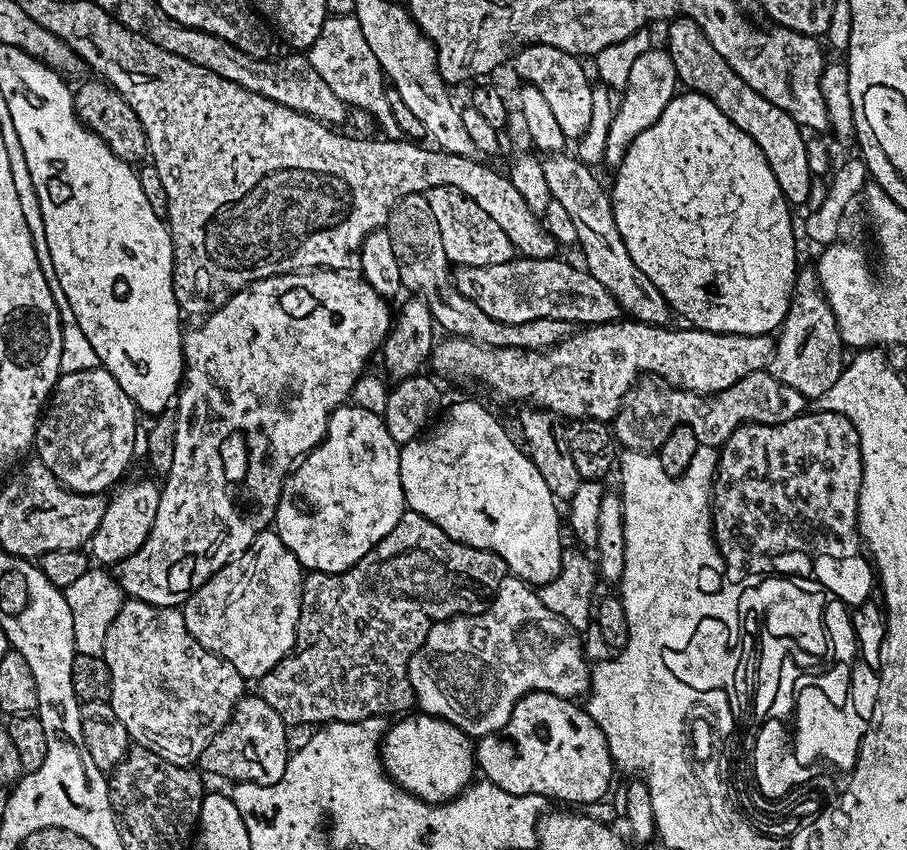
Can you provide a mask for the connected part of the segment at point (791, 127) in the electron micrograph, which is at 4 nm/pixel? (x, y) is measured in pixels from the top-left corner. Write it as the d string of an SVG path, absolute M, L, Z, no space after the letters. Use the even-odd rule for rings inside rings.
M677 18L667 28L666 47L672 55L677 81L685 89L709 96L714 106L718 106L718 110L722 110L722 114L726 114L726 118L730 118L730 122L738 126L738 130L742 130L760 147L762 154L770 162L770 170L774 170L774 178L778 178L778 186L789 205L806 203L812 192L814 173L808 161L808 140L800 125L794 122L794 118L790 118L790 114L786 114L786 110L778 110L774 102L762 98L762 94L746 86L746 82L742 82L742 78L738 78L726 58L722 58L722 54L714 50L706 34L694 21Z

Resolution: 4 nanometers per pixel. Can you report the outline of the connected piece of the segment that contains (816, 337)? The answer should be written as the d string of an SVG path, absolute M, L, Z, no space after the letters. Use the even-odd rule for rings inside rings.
M827 306L820 308L789 307L783 324L774 340L767 372L786 386L794 386L806 398L819 398L838 382L846 363L838 322Z

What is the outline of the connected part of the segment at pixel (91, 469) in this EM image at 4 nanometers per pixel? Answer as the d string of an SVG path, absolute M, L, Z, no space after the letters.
M104 367L65 372L56 381L56 388L36 428L35 455L50 470L50 474L54 474L54 478L58 478L58 482L71 492L107 493L117 483L115 480L127 470L128 463L133 463L134 438L138 431L136 416L138 409L135 402L125 394L122 386L118 386L118 382L114 382Z

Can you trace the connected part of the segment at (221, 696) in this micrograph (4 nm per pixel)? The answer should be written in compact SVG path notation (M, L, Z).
M125 599L124 605L118 610L118 618L114 618L114 622L106 634L103 657L106 666L110 670L110 682L112 683L112 699L110 703L114 714L118 714L118 722L122 722L122 726L126 726L129 741L141 748L149 748L154 754L158 754L171 764L195 765L200 759L202 750L206 750L206 746L214 738L214 734L218 734L218 730L222 730L222 726L226 726L226 722L232 716L234 706L246 692L246 688L244 688L244 684L246 684L245 677L240 676L238 670L234 670L234 666L230 666L230 662L226 662L222 657L215 656L213 652L202 647L190 634L190 630L186 630L184 613L179 607L163 608L162 606L147 604L141 600Z

